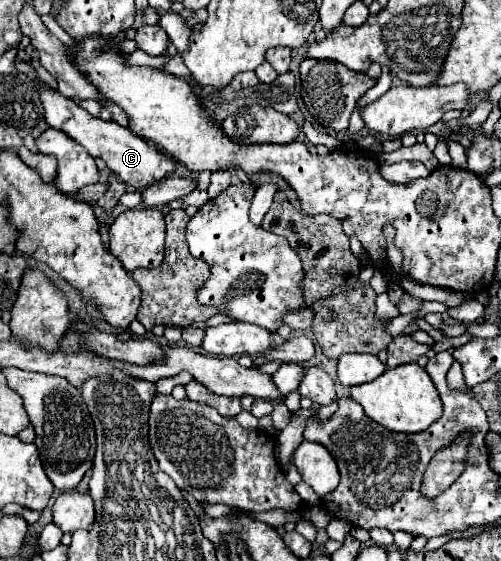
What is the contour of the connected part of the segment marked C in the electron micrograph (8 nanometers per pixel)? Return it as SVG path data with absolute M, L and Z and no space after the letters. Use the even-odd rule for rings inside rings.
M35 82L35 86L39 88L41 102L45 106L47 124L51 128L57 128L57 130L69 134L75 142L79 142L87 150L89 156L101 158L107 164L107 168L113 170L125 184L129 184L137 190L145 190L145 186L151 186L153 182L157 182L157 180L175 172L177 162L169 154L165 154L163 150L159 150L153 144L149 146L147 140L133 134L129 128L123 128L115 122L105 122L101 118L95 118L95 116L87 114L83 108L77 106L77 102L65 98L57 90L43 90L37 82Z

